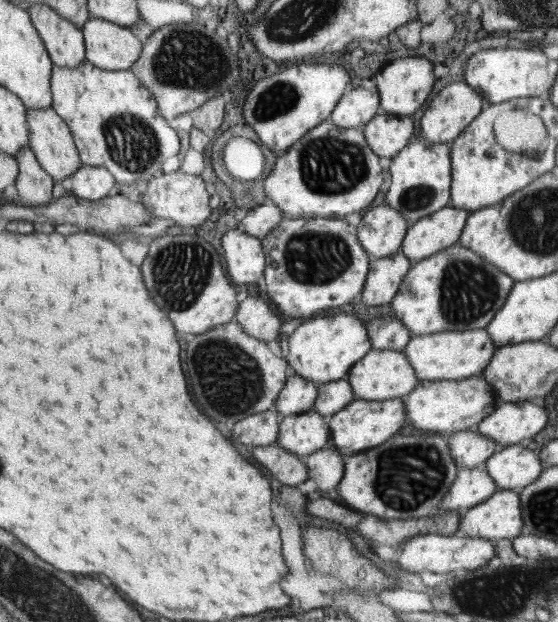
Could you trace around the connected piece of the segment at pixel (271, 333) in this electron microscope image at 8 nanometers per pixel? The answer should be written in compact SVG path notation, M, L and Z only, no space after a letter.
M249 297L240 303L237 310L237 324L255 339L265 342L275 340L281 331L281 319L269 309L269 305L257 297Z

